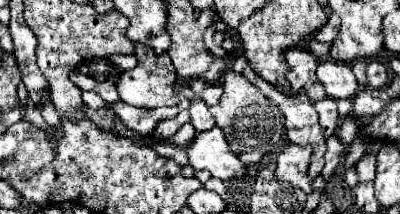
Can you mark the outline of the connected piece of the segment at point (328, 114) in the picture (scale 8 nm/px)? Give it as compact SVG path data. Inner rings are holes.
M321 99L321 101L315 101L313 103L317 115L319 115L319 125L323 129L323 135L325 137L331 137L337 129L337 123L339 123L339 111L337 111L337 105L333 99Z

